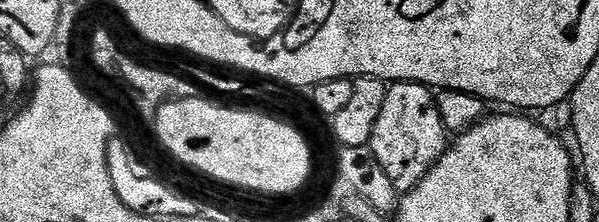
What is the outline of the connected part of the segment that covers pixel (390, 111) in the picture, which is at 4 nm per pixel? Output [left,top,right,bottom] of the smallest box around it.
[369,82,450,193]

